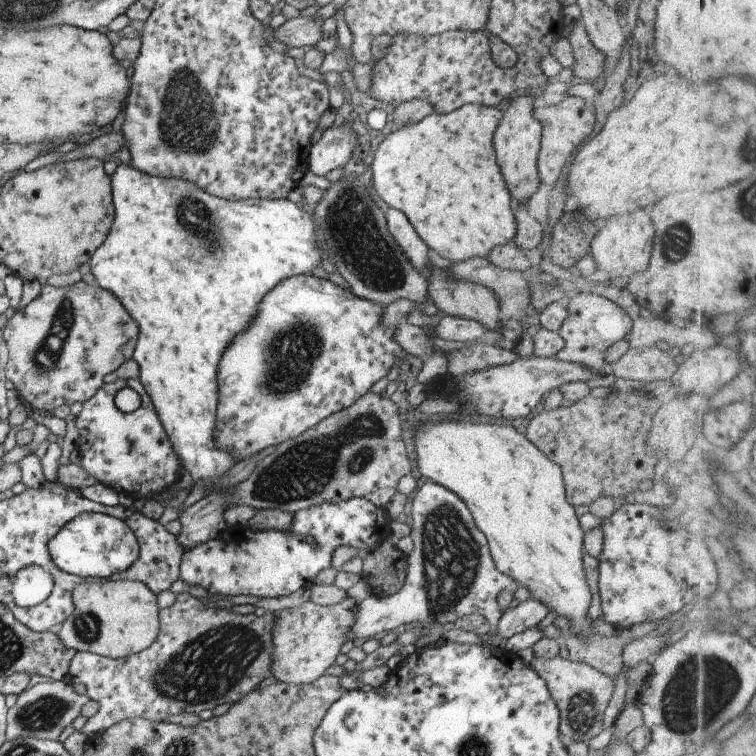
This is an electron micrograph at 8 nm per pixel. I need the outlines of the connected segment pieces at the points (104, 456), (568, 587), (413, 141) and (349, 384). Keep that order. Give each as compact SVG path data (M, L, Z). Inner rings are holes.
M138 377L103 383L84 402L75 424L79 432L74 445L75 461L93 478L105 482L115 492L129 494L133 498L152 497L177 482L182 466ZM125 386L135 390L141 400L139 407L131 413L120 412L113 403L115 393Z
M434 412L426 422L413 421L410 424L417 470L421 476L459 496L485 537L499 572L510 576L518 587L527 588L529 598L545 603L549 611L554 610L558 616L569 616L572 634L592 634L590 619L585 617L590 594L581 562L583 534L573 507L567 502L560 468L511 425L479 421L459 412L454 412L453 417L443 416Z
M464 104L451 112L439 115L429 113L417 122L410 125L393 129L386 132L386 135L380 140L374 151L374 159L371 162L371 180L376 194L387 204L388 207L400 210L407 217L409 224L414 228L417 236L426 244L432 255L441 263L454 263L464 261L473 257L484 257L491 249L496 246L509 243L516 231L516 222L513 214L513 208L509 206L509 194L505 190L505 182L499 174L499 168L494 155L494 144L492 141L493 133L502 119L502 110L499 107L486 107L483 105Z
M301 273L300 275L293 275L280 280L273 290L269 290L265 294L265 298L259 299L259 306L255 307L253 320L249 321L247 330L241 330L239 334L235 334L234 337L230 338L231 342L226 344L217 361L216 385L218 393L216 419L214 420L215 424L213 427L214 446L217 449L230 451L230 454L234 455L234 458L239 461L243 460L243 458L249 458L249 456L260 452L263 448L269 448L273 444L278 445L284 440L303 434L303 432L313 428L315 424L327 418L330 414L346 409L355 400L367 393L369 387L373 386L373 383L377 382L377 380L381 380L389 370L399 368L399 365L405 362L403 356L405 356L406 352L394 339L395 326L380 323L383 311L384 306L381 303L356 297L351 291L344 290L341 286L331 283L329 279L317 278L308 273Z

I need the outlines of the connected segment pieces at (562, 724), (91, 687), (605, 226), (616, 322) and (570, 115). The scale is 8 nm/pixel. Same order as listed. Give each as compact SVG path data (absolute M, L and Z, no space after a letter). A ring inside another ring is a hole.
M563 653L550 659L533 656L529 662L529 668L545 681L548 693L556 704L558 731L566 747L569 742L586 742L601 732L603 712L613 694L614 680L610 676L585 663L571 662Z
M184 585L181 592L174 594L175 601L171 606L158 610L156 637L143 650L116 659L85 651L77 651L71 657L66 672L70 678L69 684L83 685L88 698L99 705L98 711L86 719L76 732L90 736L129 719L163 721L179 712L196 715L219 704L232 705L259 682L272 676L272 629L276 616L273 613L240 615L229 609L214 609L191 596L186 589Z
M625 214L609 217L599 225L598 231L591 239L589 254L596 266L596 276L602 281L626 283L635 272L643 272L647 268L651 254L651 234L653 226L647 214Z
M590 292L571 293L564 321L558 330L559 336L564 340L564 348L553 358L581 363L594 374L605 371L609 365L605 350L629 334L631 325L632 321L624 309L609 299Z
M575 96L563 97L560 102L553 105L547 105L540 101L539 104L535 104L532 110L532 117L541 125L540 145L536 160L538 179L543 184L553 186L557 176L563 174L563 168L571 158L571 154L591 134L596 118L593 116L594 111L587 108L584 100Z

